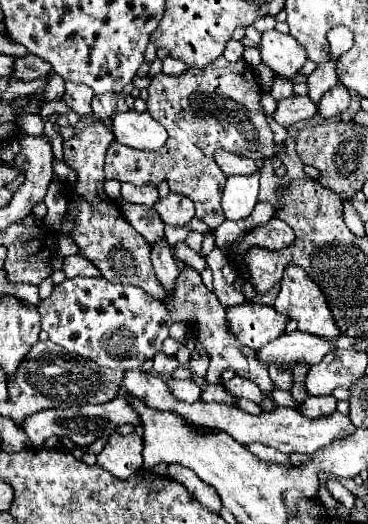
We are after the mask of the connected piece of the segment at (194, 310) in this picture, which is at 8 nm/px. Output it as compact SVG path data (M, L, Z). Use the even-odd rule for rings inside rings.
M184 267L178 275L178 281L174 281L174 289L170 291L170 295L164 299L168 311L170 311L170 317L172 321L182 321L186 325L192 325L192 327L200 327L200 333L196 333L196 339L204 345L208 357L210 357L210 367L208 367L208 373L206 373L206 383L220 383L222 379L222 371L226 369L232 369L234 367L234 373L240 375L240 377L246 377L250 381L254 381L262 393L264 393L264 403L262 403L262 409L264 411L270 411L274 409L274 401L270 401L270 391L274 391L274 385L268 377L268 365L266 361L258 361L256 357L256 351L252 351L250 347L242 345L234 333L230 333L228 325L226 325L226 307L220 305L218 297L214 295L214 291L206 289L206 285L202 283L200 279L200 273L192 267Z

